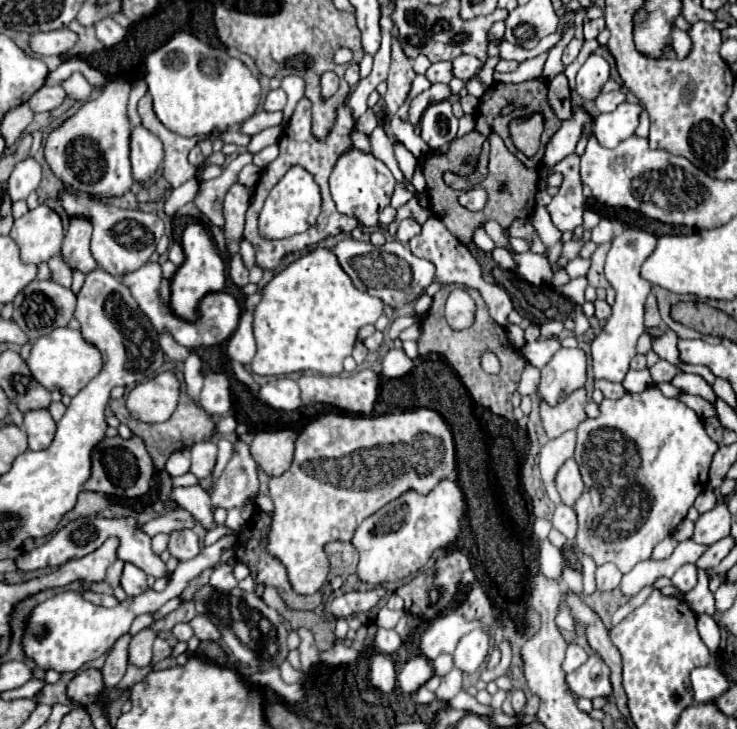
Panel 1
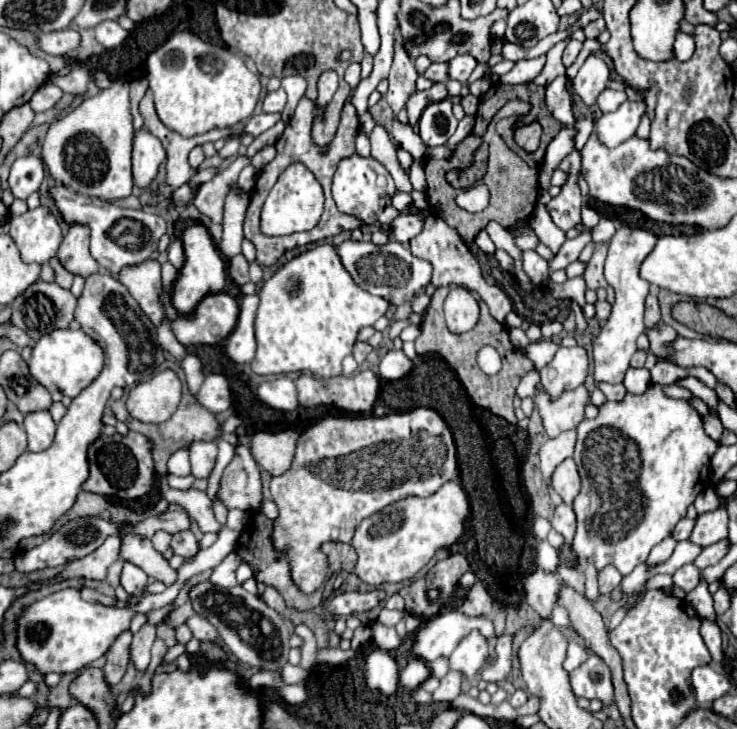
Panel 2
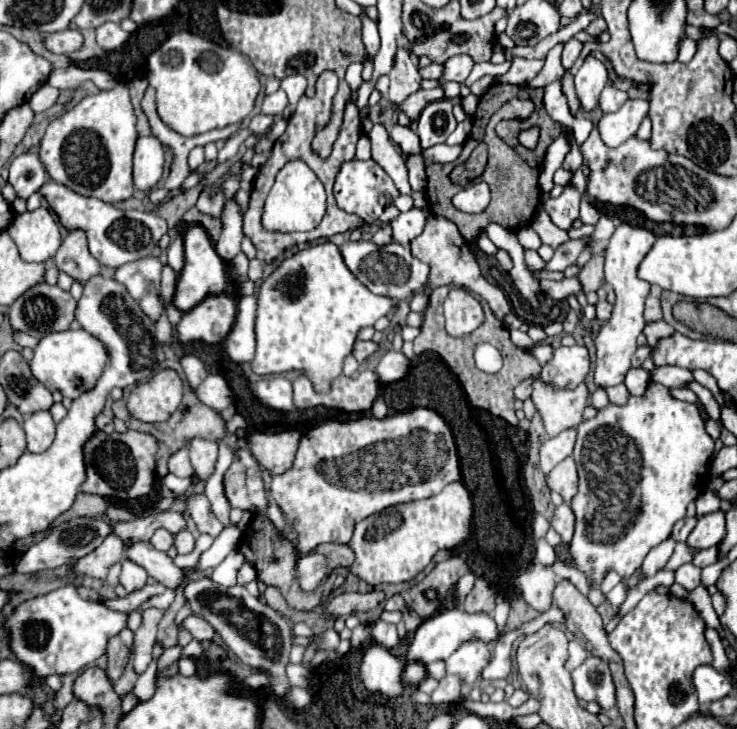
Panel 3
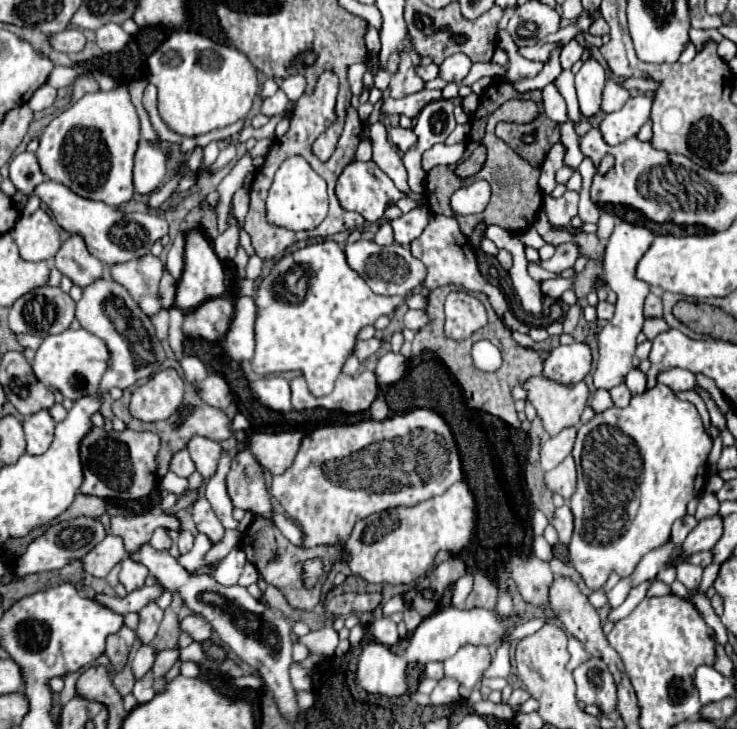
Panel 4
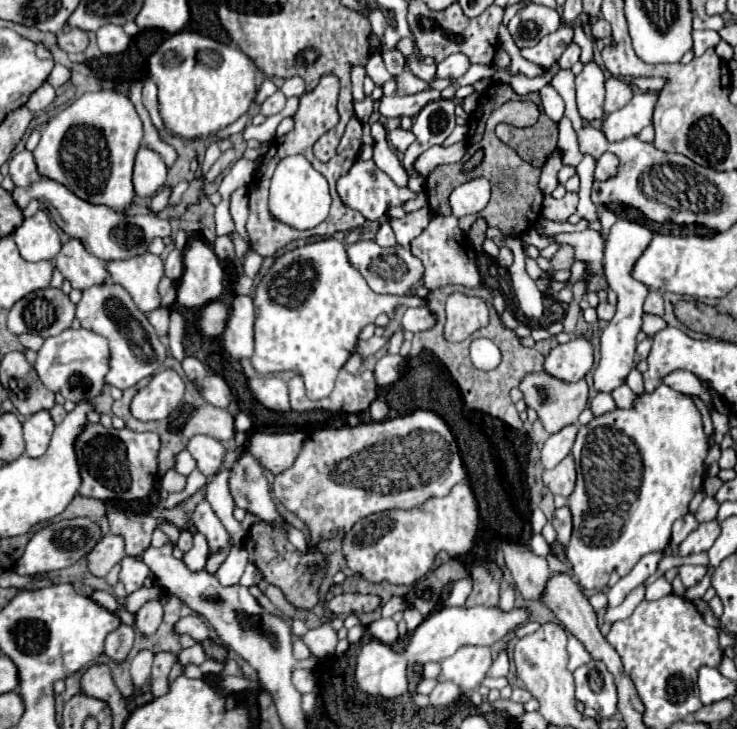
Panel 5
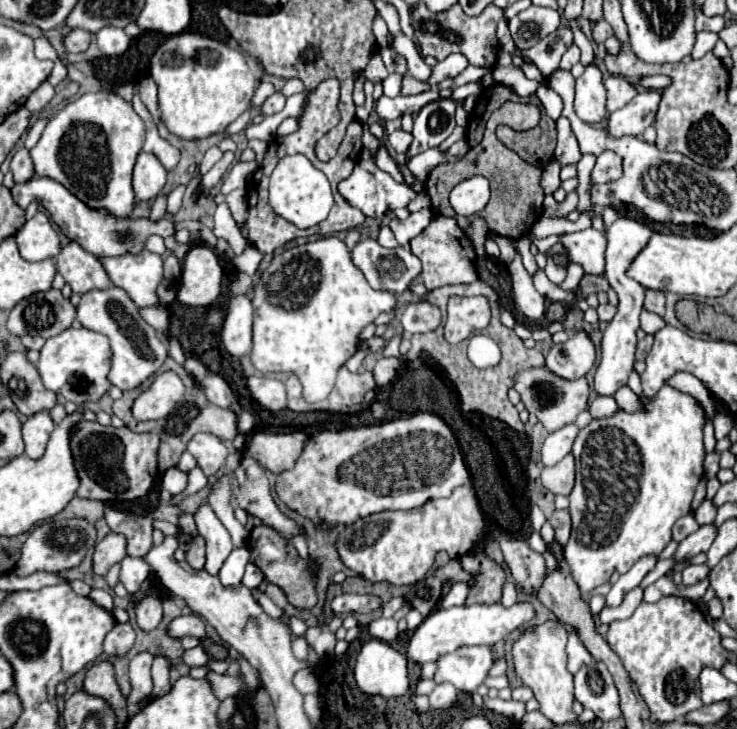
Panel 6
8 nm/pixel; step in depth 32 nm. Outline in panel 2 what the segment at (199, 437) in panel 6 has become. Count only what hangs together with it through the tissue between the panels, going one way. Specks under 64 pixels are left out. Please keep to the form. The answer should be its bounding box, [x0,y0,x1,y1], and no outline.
[190,442,218,478]

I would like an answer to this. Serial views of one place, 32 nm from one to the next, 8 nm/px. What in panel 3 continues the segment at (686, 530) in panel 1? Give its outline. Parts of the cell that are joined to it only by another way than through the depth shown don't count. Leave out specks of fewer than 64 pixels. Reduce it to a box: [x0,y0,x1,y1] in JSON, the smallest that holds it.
[672,518,696,542]

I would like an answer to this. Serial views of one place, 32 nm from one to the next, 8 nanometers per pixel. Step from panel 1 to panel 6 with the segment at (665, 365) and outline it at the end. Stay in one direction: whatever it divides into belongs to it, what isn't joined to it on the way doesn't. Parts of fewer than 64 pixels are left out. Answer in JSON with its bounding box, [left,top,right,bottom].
[668,372,716,418]

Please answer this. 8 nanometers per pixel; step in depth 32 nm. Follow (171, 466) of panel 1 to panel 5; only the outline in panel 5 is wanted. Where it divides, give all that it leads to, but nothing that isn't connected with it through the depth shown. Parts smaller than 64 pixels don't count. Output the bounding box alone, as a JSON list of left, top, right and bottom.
[174,450,196,476]

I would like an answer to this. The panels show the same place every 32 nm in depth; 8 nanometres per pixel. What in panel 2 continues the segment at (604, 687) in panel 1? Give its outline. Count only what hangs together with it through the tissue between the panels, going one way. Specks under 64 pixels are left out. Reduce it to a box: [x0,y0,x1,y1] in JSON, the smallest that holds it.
[570,654,614,704]

